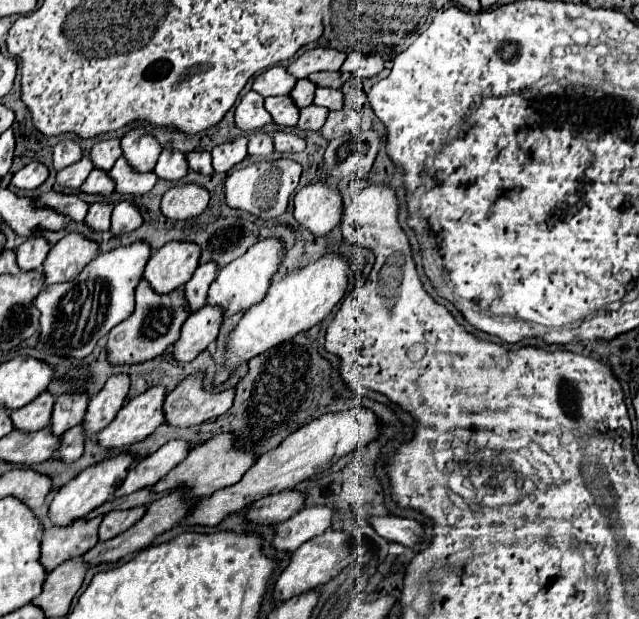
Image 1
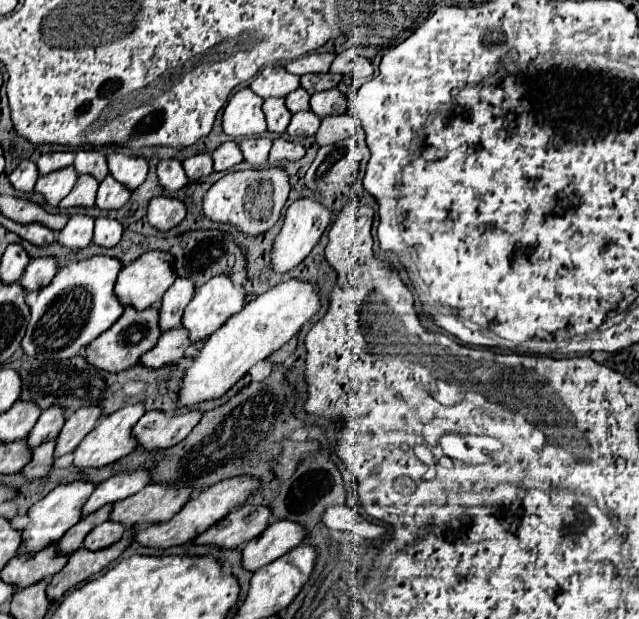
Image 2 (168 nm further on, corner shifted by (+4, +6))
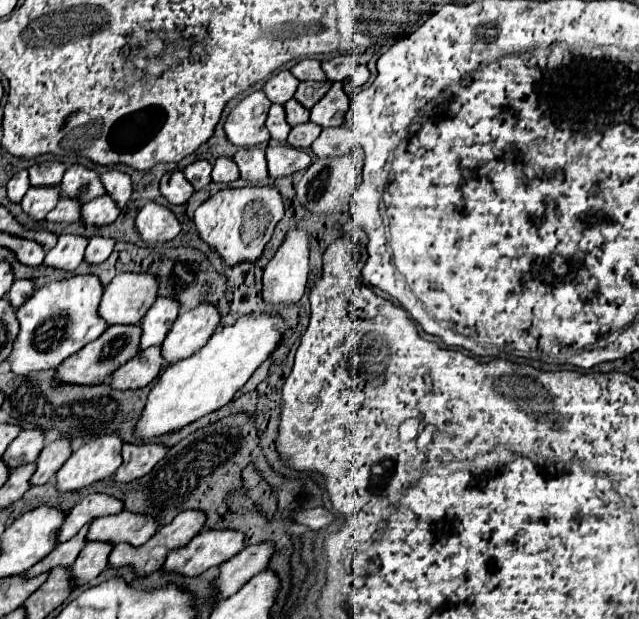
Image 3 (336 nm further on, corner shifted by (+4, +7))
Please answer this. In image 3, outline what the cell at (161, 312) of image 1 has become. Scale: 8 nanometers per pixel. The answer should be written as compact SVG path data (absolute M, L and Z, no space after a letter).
M114 324L98 340L86 344L80 352L64 360L56 370L56 382L68 384L100 384L112 376L124 362L134 358L140 352L140 326L138 324Z

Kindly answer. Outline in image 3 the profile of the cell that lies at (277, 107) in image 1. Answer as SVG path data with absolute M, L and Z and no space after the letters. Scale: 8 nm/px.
M272 104L272 106L270 106L268 120L266 120L266 128L268 128L268 132L270 132L270 136L272 136L274 140L286 142L286 136L288 136L288 132L290 132L290 124L286 122L284 106L280 106L280 104Z

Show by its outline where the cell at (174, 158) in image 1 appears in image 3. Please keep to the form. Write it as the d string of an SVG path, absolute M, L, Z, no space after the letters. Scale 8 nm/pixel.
M172 170L162 176L160 192L162 192L162 196L166 196L166 200L170 204L184 204L190 198L190 194L194 192L194 188L192 188L192 184L188 184L188 180L184 178L184 174L180 170Z

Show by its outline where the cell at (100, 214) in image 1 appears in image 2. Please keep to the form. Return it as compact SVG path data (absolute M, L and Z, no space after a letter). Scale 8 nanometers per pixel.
M74 215L68 219L66 227L58 233L56 241L68 249L84 249L92 243L92 229L94 229L92 217Z

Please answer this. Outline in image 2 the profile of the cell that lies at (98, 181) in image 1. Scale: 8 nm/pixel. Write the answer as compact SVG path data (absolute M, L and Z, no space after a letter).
M78 177L74 189L68 193L68 197L64 197L60 201L60 209L68 209L68 207L92 207L94 199L96 199L96 189L98 183L92 181L92 177Z

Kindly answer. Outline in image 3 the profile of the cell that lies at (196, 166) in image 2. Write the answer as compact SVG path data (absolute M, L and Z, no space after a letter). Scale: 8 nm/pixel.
M196 160L192 164L188 164L184 168L184 176L186 180L196 188L202 190L208 182L210 182L210 172L212 172L212 164L208 160Z

